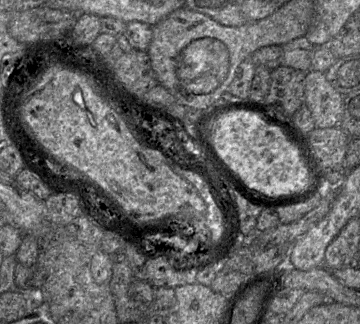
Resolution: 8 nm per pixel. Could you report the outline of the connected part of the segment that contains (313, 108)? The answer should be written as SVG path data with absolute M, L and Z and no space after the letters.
M306 72L304 104L310 110L316 128L339 126L344 97L330 84L325 72Z

